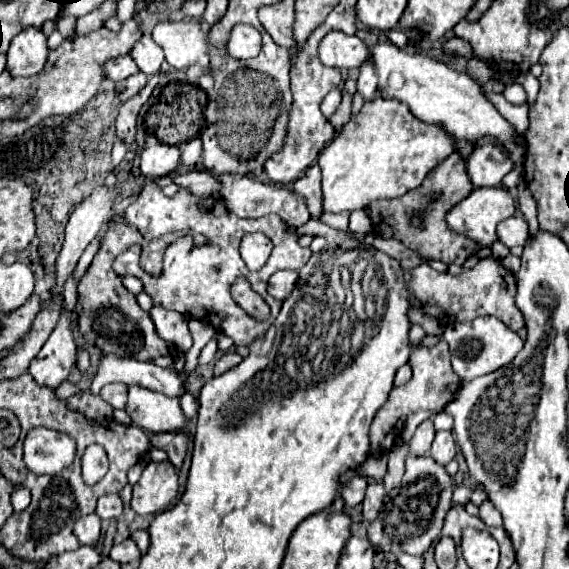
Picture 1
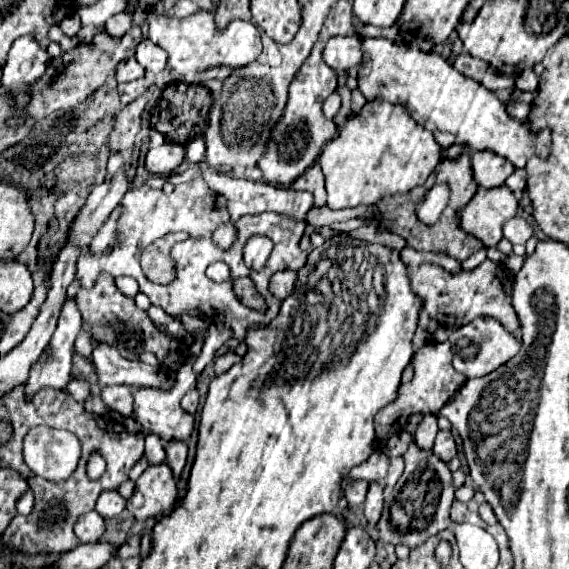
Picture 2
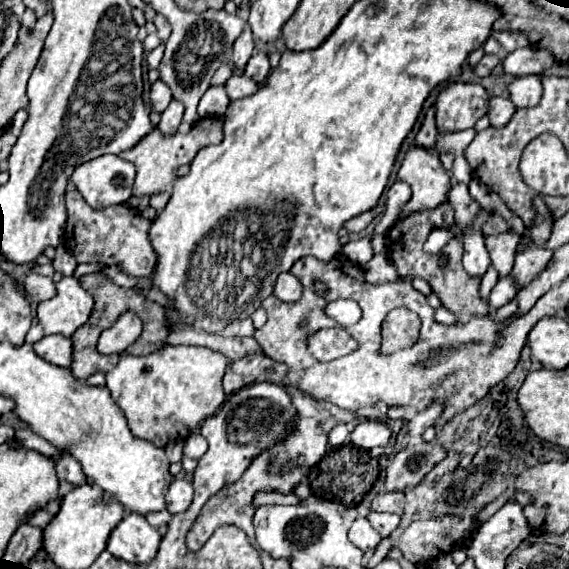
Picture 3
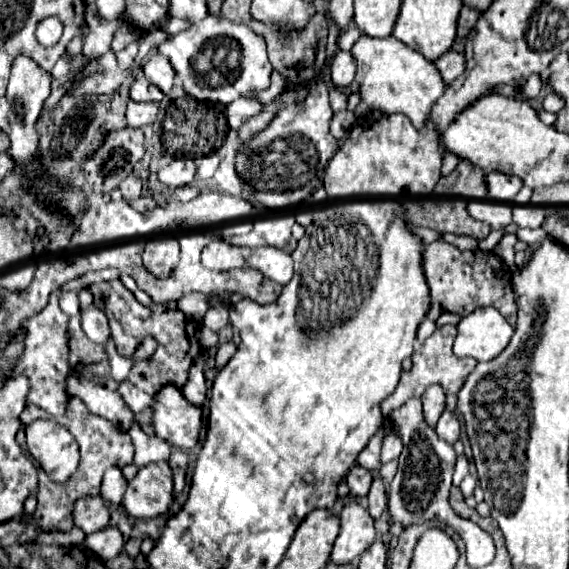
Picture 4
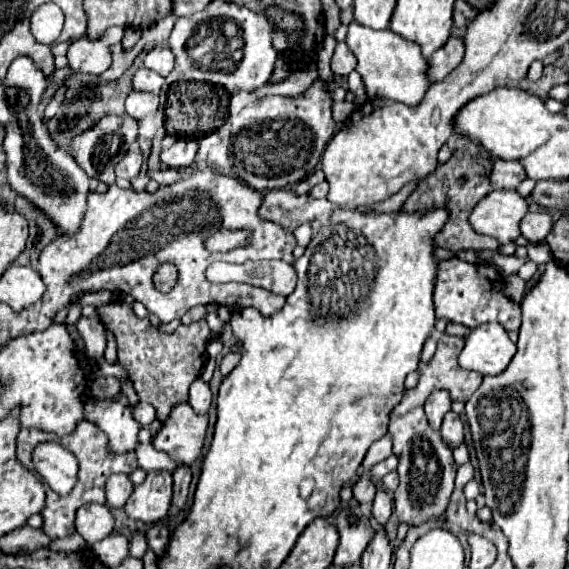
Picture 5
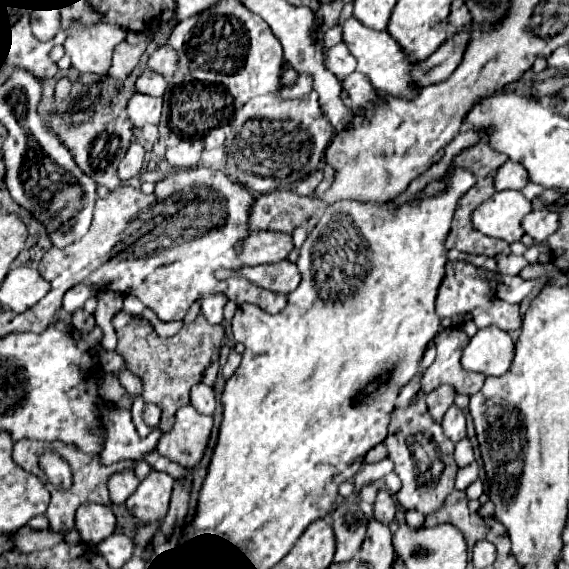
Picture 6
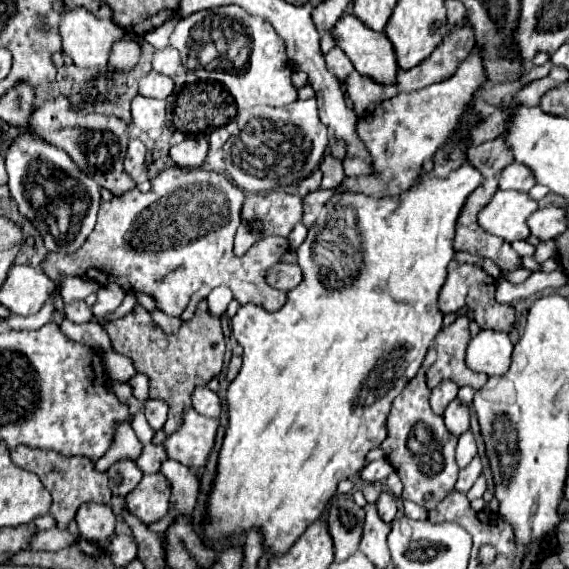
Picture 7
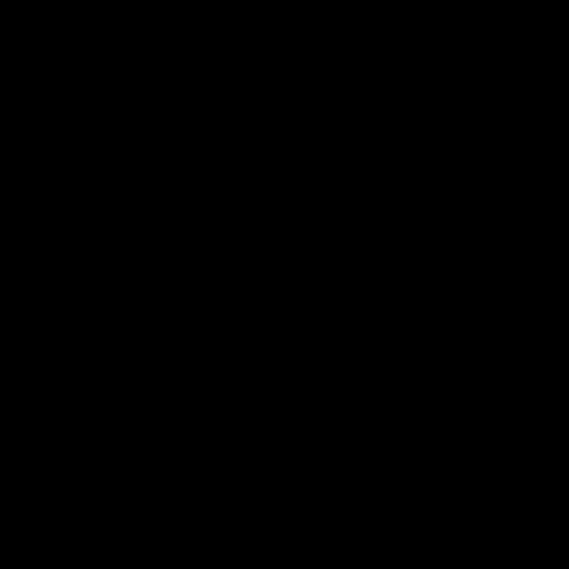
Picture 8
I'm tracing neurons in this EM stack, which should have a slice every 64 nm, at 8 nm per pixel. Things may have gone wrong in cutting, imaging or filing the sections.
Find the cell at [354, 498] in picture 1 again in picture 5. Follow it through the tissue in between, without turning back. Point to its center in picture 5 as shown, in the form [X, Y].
[364, 491]

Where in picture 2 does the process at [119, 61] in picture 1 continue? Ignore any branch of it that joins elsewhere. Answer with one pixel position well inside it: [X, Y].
[130, 71]

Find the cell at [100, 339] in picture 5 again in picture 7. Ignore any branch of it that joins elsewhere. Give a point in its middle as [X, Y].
[77, 312]

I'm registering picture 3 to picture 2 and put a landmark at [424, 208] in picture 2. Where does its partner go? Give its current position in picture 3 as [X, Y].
[132, 329]

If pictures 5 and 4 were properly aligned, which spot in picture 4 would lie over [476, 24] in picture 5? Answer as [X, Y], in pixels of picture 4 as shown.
[478, 34]

